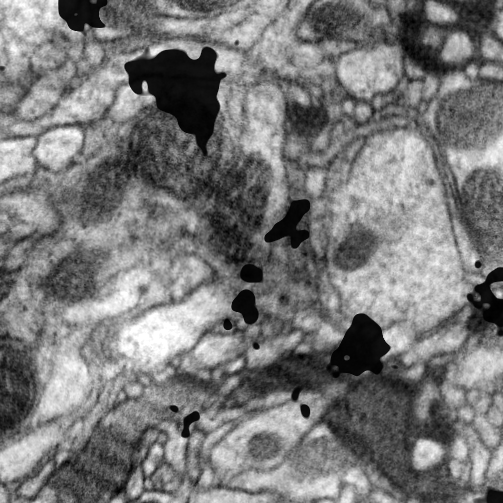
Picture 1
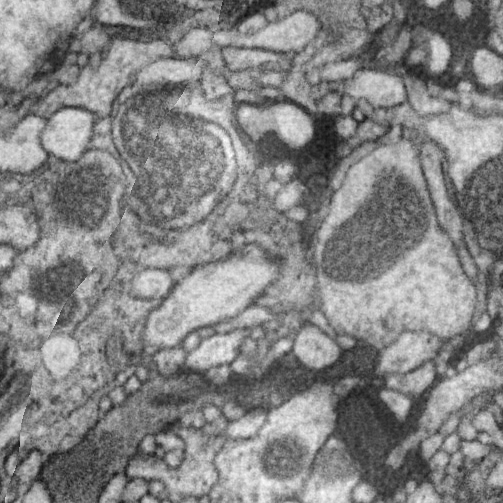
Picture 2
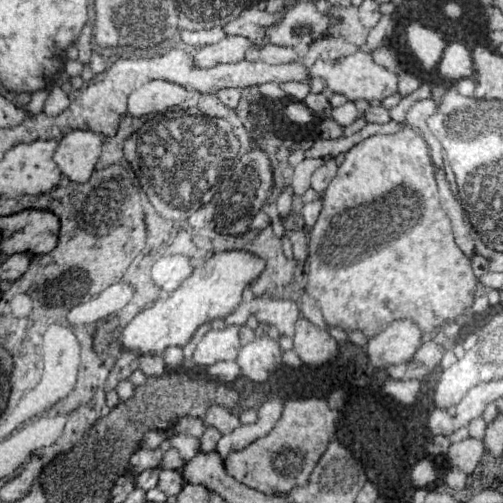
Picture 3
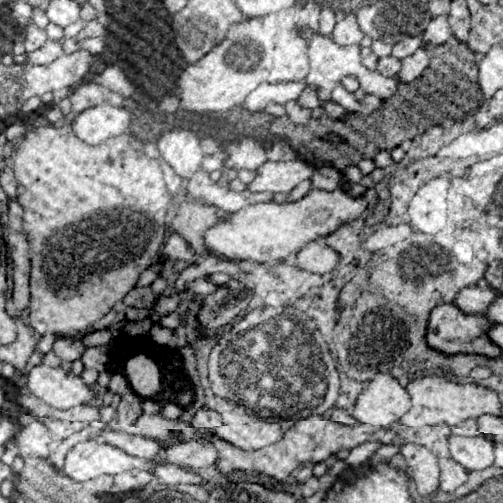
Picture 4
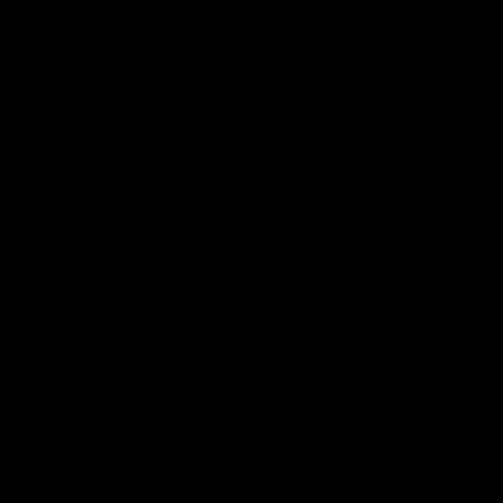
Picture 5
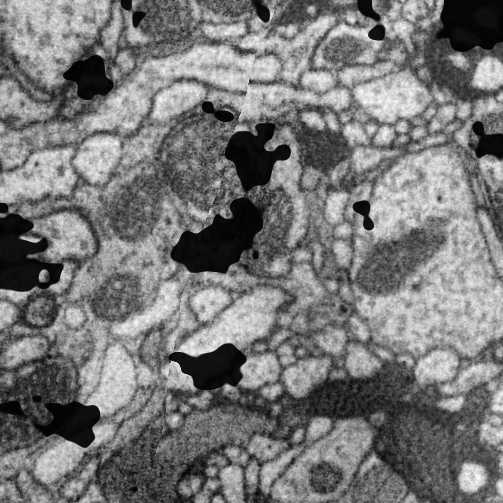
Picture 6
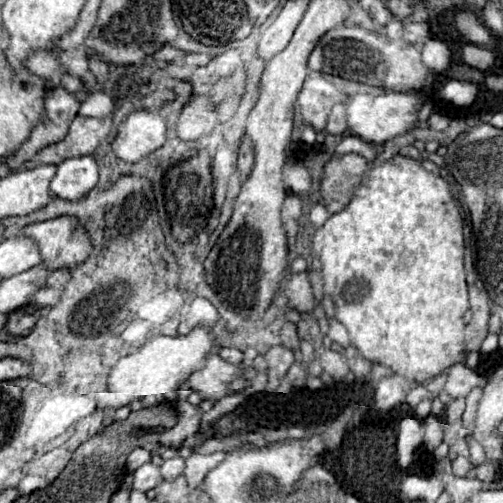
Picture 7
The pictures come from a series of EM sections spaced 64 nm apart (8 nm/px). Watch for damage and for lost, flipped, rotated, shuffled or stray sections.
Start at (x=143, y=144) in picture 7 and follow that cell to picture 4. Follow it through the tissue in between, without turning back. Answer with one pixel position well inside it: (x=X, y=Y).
(x=251, y=434)

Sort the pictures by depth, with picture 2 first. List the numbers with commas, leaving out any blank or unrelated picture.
2, 4, 3, 6, 1, 7

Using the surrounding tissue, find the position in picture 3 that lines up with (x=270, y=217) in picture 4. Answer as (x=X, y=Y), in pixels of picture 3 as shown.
(x=217, y=302)

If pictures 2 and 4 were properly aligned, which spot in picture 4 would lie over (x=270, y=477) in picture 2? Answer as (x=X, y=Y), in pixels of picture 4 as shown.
(x=259, y=41)

